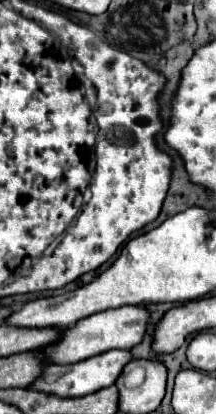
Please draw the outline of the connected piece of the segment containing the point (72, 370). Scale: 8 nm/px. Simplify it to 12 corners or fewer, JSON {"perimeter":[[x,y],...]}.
{"perimeter":[[131,350],[47,366],[33,390],[61,398],[115,384]]}

